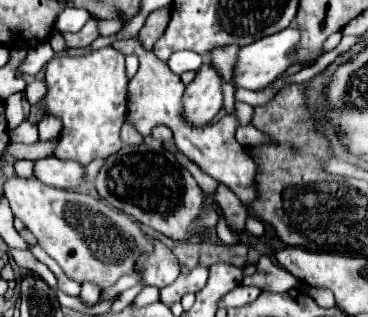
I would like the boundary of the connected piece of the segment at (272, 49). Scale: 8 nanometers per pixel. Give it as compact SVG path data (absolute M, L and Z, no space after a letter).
M286 27L276 35L268 35L250 43L238 51L238 59L232 71L232 81L242 89L262 89L270 85L278 75L290 67L288 51L296 47L300 33L294 27Z

